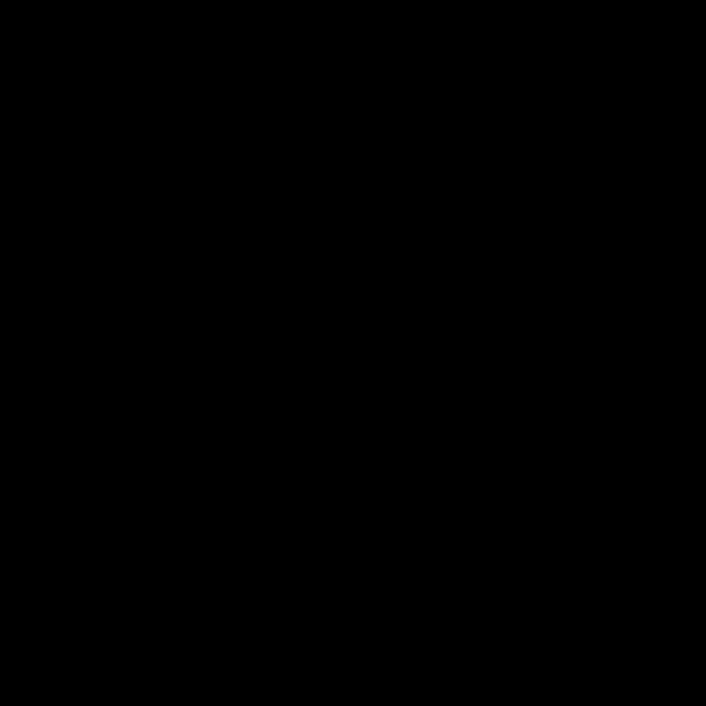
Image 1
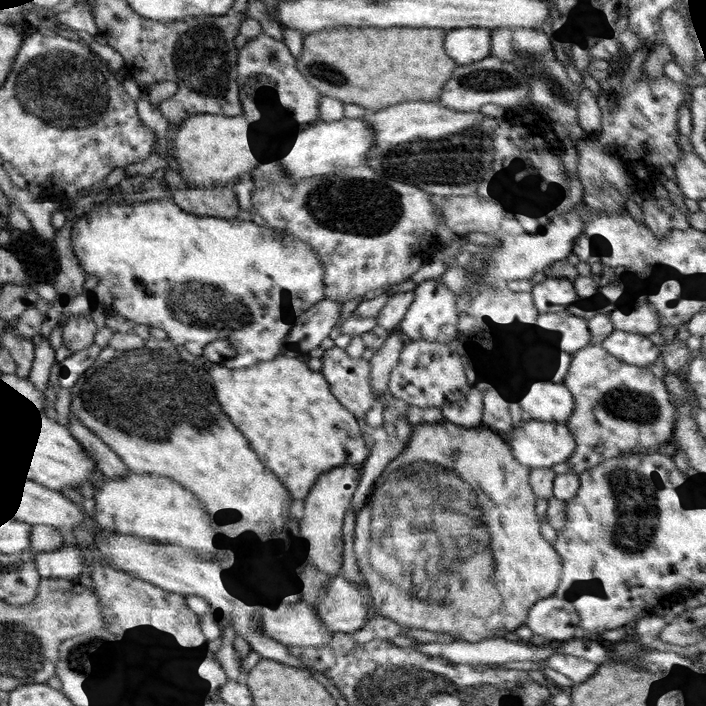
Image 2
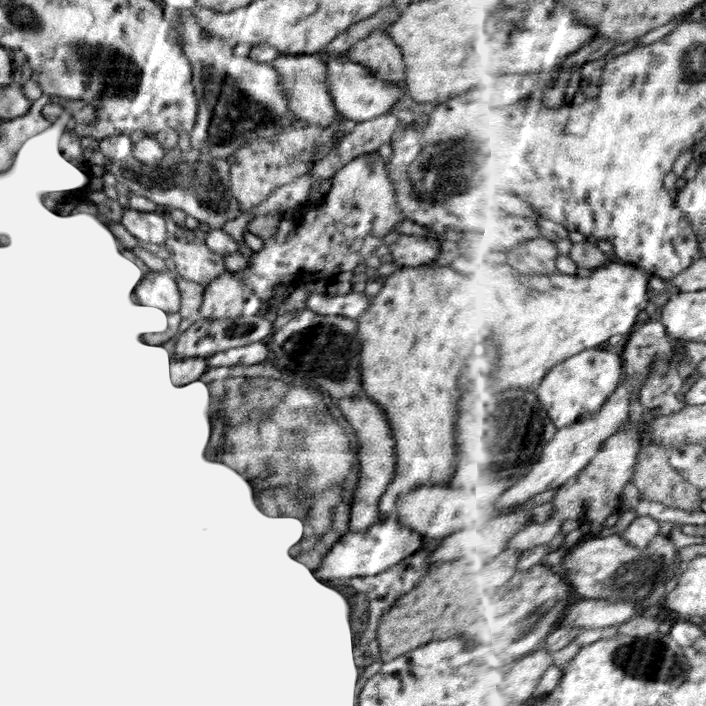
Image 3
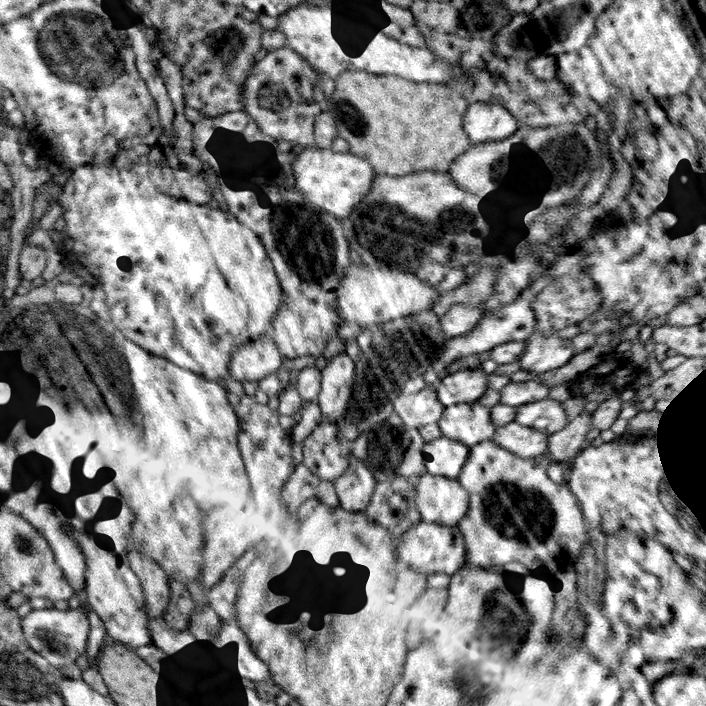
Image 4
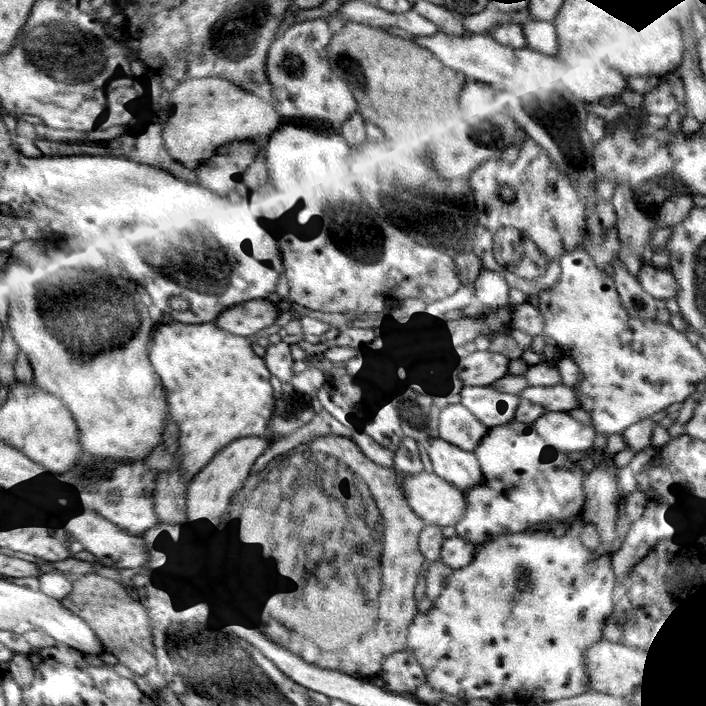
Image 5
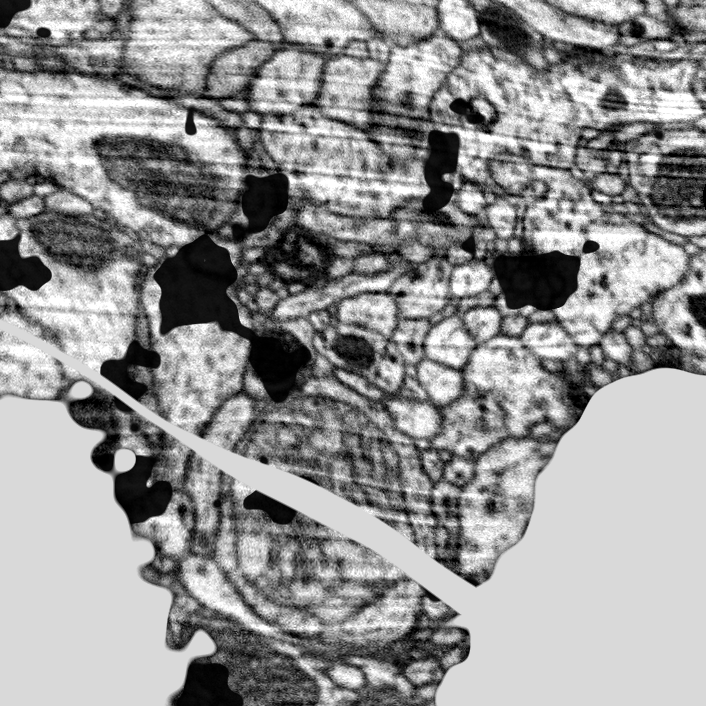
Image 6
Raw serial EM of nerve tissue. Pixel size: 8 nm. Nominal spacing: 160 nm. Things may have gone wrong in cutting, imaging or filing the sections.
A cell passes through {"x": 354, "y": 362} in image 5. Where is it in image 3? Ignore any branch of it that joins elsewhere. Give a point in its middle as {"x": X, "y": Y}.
{"x": 227, "y": 297}

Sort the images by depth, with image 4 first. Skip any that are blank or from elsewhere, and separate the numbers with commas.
4, 2, 5, 6, 3

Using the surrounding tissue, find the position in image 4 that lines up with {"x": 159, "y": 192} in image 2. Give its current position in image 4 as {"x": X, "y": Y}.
{"x": 147, "y": 166}

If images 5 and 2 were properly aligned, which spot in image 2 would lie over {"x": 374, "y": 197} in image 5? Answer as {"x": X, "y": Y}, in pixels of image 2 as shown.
{"x": 371, "y": 171}

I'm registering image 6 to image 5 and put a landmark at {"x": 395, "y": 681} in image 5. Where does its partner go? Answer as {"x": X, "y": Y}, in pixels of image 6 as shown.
{"x": 427, "y": 628}

